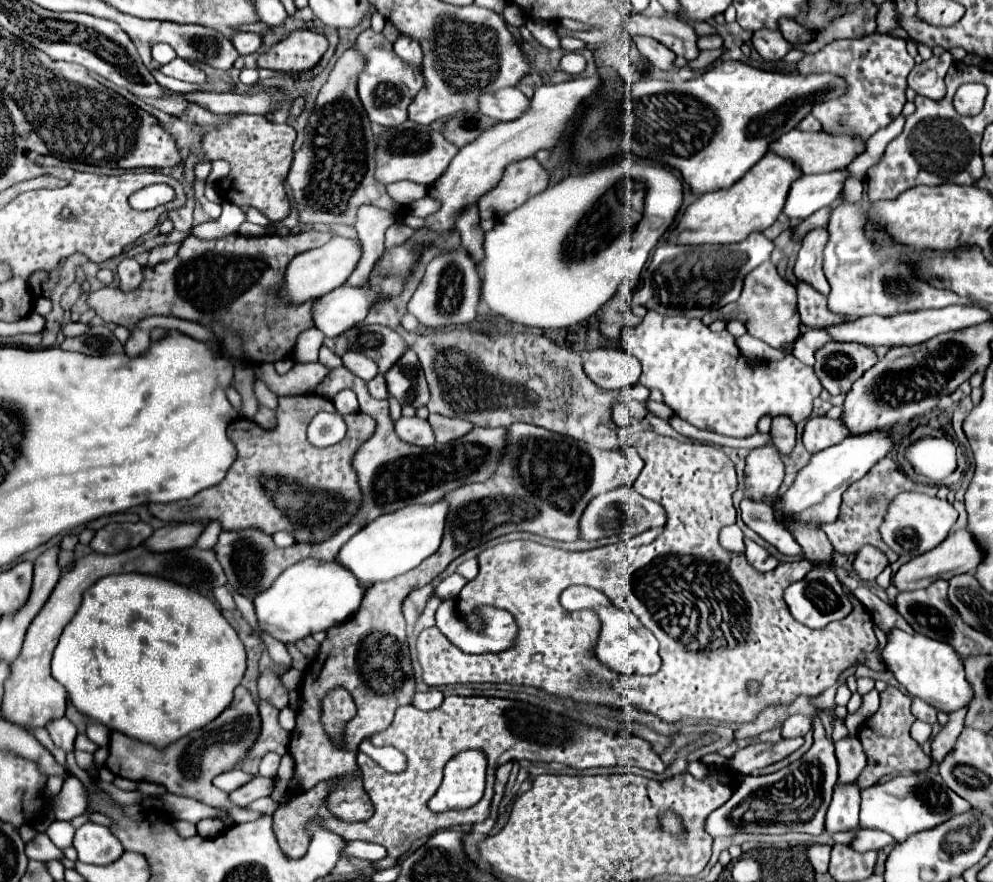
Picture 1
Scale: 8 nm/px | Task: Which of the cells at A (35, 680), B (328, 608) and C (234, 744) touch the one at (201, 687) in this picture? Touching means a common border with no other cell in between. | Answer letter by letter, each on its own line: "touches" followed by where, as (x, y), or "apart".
A: touches (67, 624)
B: apart
C: touches (180, 736)

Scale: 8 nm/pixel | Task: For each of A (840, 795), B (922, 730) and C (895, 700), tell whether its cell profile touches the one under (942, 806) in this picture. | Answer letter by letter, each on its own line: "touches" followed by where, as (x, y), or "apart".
A: touches (859, 807)
B: apart
C: touches (908, 772)

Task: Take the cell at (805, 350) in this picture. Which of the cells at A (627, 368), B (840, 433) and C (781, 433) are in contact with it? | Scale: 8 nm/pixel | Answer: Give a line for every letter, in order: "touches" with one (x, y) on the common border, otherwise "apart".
A: apart
B: apart
C: apart

